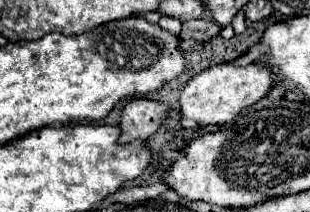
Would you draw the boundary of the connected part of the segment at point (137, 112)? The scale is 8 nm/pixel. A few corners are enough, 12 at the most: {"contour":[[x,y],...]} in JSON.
{"contour":[[153,99],[123,107],[121,145],[147,141],[169,117]]}

